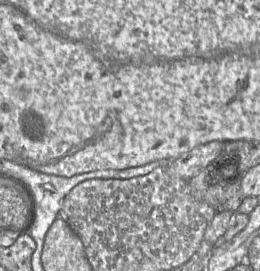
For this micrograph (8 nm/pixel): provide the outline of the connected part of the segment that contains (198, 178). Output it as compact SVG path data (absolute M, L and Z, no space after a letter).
M222 155L189 180L189 191L198 201L211 205L217 212L237 212L243 200L240 158Z

